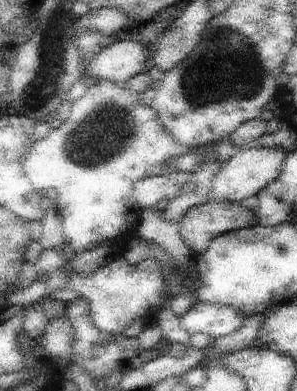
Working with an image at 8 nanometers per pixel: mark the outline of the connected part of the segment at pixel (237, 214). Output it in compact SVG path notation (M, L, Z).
M212 198L188 210L180 223L180 236L192 253L204 254L217 236L256 226L256 220L256 211L246 210L237 202Z

